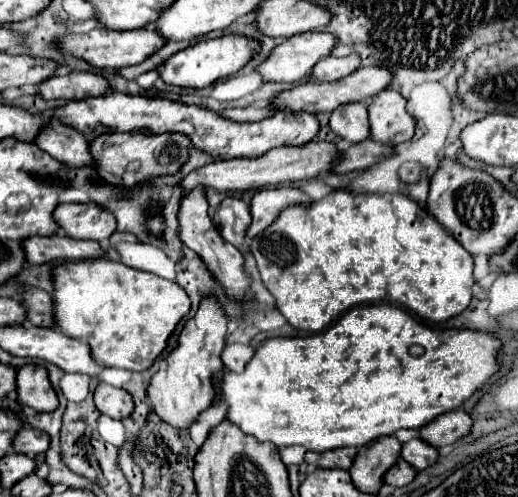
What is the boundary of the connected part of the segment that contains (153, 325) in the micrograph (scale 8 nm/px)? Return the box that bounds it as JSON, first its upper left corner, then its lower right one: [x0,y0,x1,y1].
[53,257,189,371]

